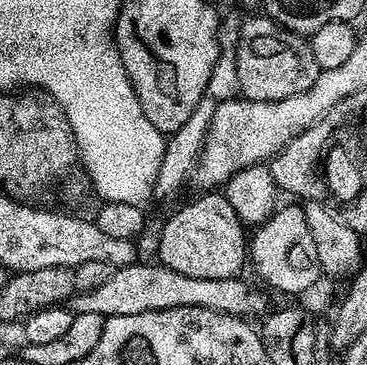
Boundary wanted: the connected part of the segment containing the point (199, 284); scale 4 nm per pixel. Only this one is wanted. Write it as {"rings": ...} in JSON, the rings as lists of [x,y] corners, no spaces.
{"rings":[[[136,262],[125,268],[114,267],[111,278],[103,282],[103,286],[95,286],[95,290],[77,292],[69,296],[67,307],[76,314],[99,314],[106,318],[123,314],[143,314],[158,312],[164,308],[175,306],[199,306],[214,308],[217,312],[226,312],[242,318],[261,318],[266,315],[265,296],[257,288],[248,288],[244,279],[208,280],[207,278],[187,278],[187,274],[179,274],[175,270],[165,268],[160,262],[143,264]]]}

